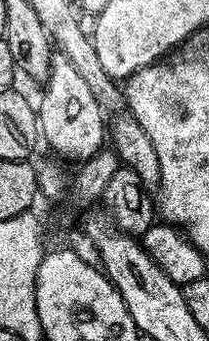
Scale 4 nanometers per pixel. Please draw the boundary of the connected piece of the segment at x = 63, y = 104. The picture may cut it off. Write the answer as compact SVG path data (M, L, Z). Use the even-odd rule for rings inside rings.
M55 53L52 57L50 72L43 87L46 88L42 91L42 100L36 103L41 138L46 139L56 154L66 159L91 159L97 151L102 150L108 139L108 123L102 109L96 105L91 87L79 76L68 57L61 53Z

